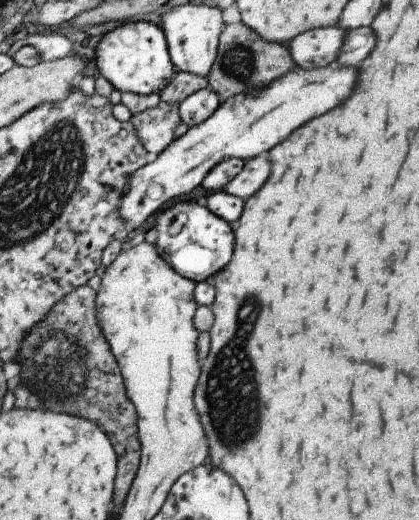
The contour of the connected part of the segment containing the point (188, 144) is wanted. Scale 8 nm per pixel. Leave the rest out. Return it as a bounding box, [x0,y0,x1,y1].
[120,62,357,230]

